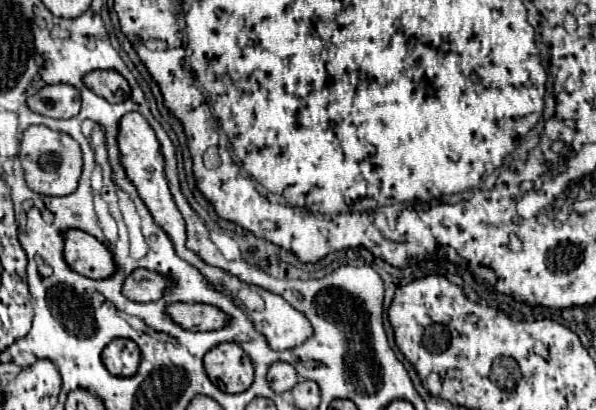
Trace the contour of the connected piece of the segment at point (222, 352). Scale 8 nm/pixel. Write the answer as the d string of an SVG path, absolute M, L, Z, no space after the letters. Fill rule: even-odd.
M220 343L204 355L210 381L226 393L242 393L252 385L254 367L238 343Z

